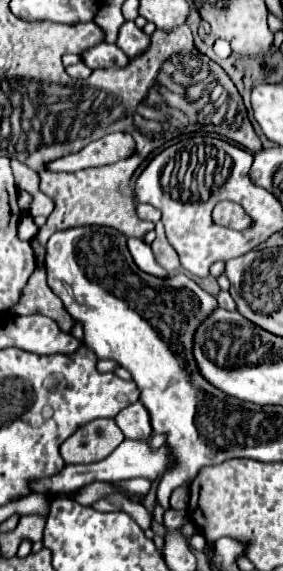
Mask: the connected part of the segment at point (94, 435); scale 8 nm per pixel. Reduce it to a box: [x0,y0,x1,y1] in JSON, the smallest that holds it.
[60,420,124,464]

